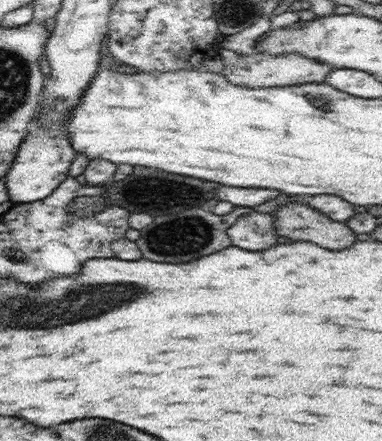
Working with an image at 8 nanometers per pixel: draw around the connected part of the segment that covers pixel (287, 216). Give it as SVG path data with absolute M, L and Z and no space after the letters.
M286 203L278 212L272 212L272 216L276 216L278 234L292 240L308 240L328 250L350 248L356 242L354 232L346 223L330 220L309 203Z

